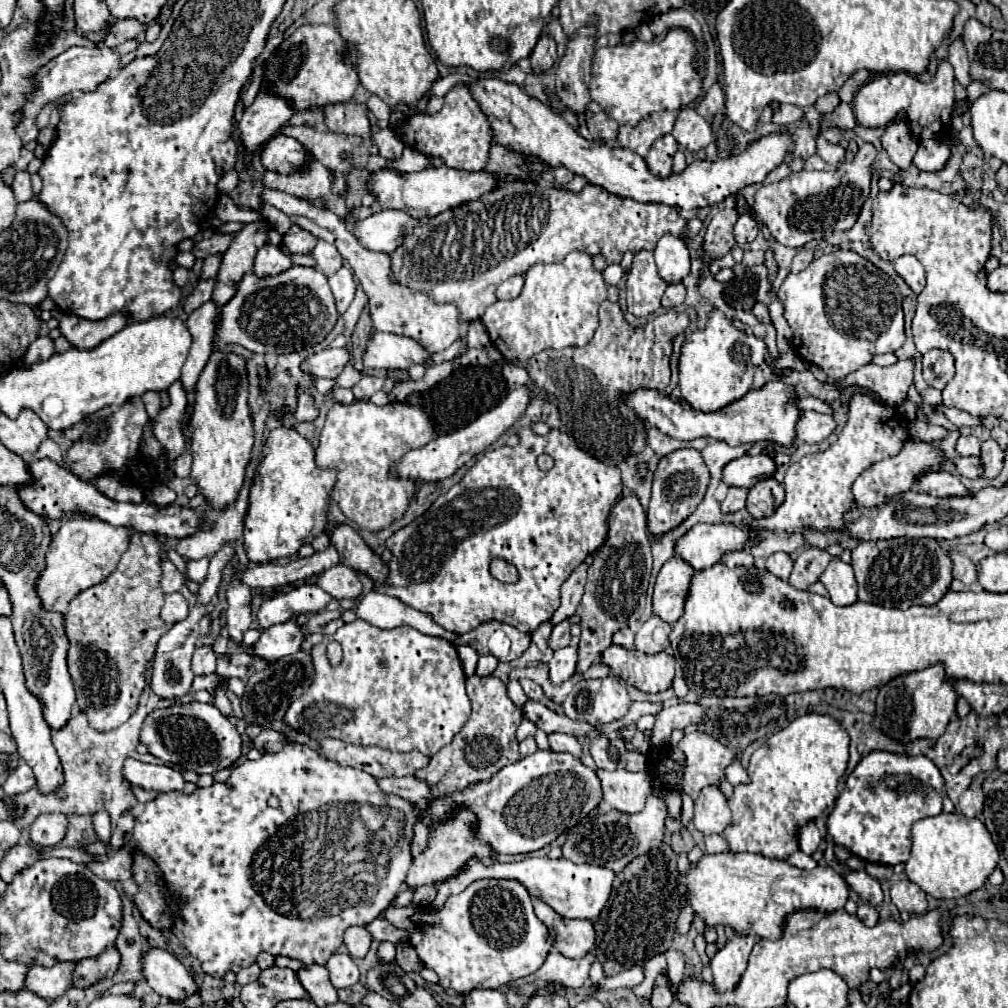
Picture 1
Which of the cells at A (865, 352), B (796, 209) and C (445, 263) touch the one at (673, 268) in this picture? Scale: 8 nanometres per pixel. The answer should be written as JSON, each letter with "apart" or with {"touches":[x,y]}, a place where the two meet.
{"A":"apart","B":"apart","C":{"touches":[664,235]}}

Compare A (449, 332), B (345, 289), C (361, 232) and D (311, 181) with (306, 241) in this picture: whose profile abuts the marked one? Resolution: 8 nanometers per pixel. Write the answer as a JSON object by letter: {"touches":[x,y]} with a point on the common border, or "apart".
{"A":{"touches":[306,229]},"B":"apart","C":"apart","D":"apart"}

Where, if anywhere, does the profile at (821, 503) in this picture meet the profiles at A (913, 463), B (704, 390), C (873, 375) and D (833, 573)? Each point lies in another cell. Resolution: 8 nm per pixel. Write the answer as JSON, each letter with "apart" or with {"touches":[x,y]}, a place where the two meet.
{"A":{"touches":[872,465]},"B":"apart","C":{"touches":[886,403]},"D":"apart"}

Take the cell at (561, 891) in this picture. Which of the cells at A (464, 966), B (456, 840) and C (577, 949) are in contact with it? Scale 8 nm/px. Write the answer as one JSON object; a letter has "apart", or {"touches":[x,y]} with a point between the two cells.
{"A":{"touches":[484,879]},"B":{"touches":[465,864]},"C":{"touches":[560,913]}}

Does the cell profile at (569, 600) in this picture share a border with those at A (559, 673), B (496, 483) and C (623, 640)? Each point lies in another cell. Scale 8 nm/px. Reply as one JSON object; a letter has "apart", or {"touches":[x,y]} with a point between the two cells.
{"A":"apart","B":{"touches":[560,590]},"C":"apart"}

